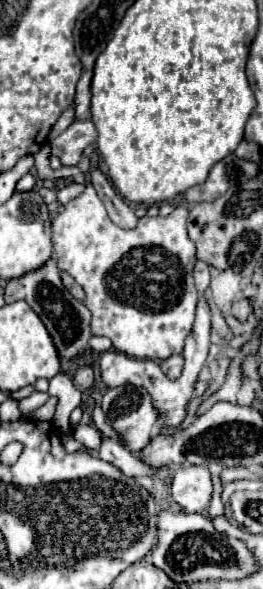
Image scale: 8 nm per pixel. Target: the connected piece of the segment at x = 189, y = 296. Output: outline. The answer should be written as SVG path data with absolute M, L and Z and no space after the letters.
M87 184L87 188L77 198L67 202L65 210L53 218L53 256L57 258L59 270L69 272L83 286L87 294L83 302L93 314L93 334L107 336L117 350L131 358L149 358L159 362L181 354L185 338L191 332L199 294L191 274L197 262L195 244L189 240L185 222L187 208L177 206L175 212L167 218L143 216L139 218L135 230L123 230L109 220L107 210L91 184Z

